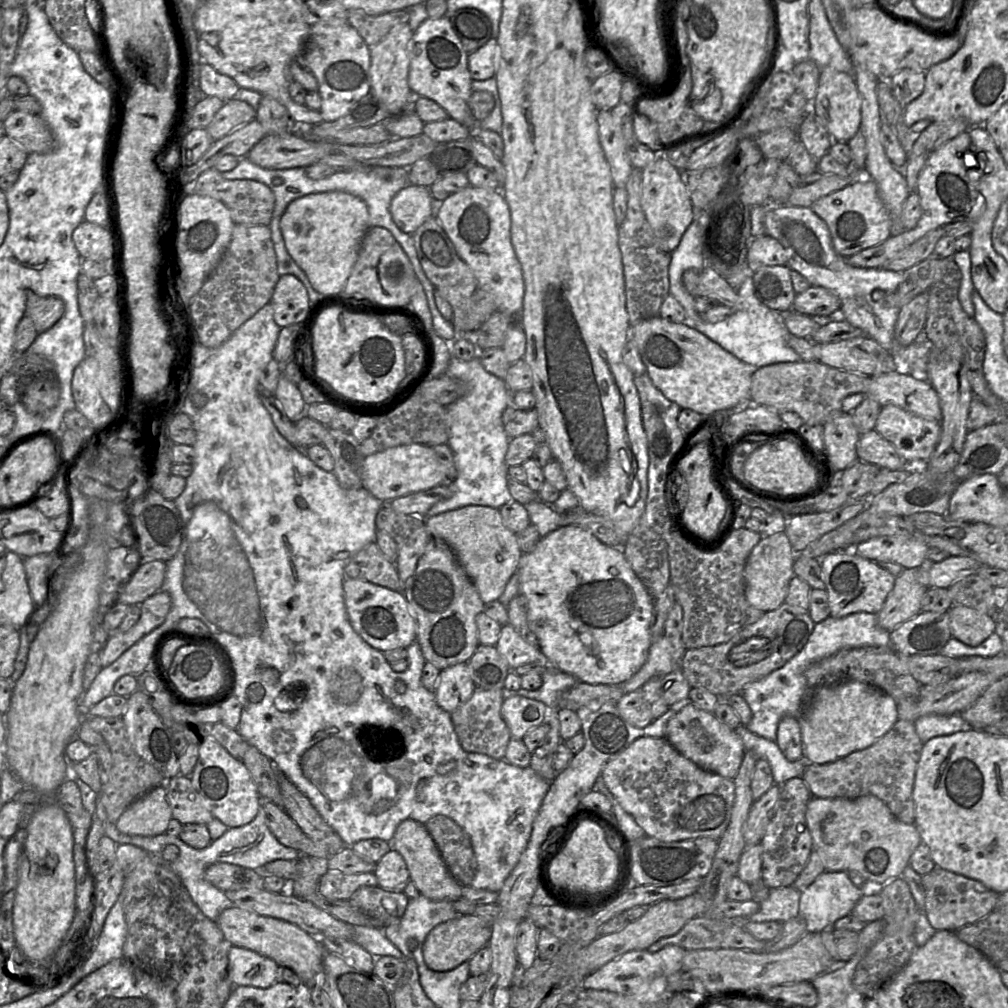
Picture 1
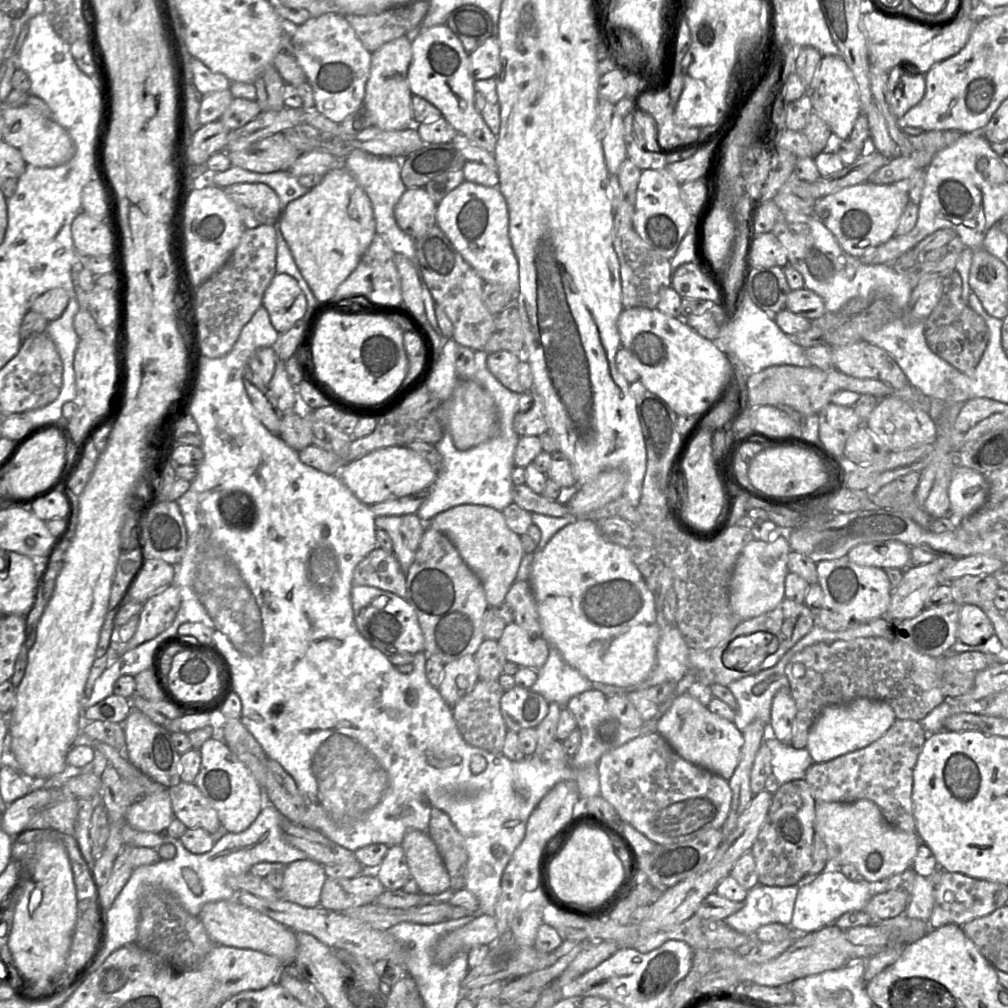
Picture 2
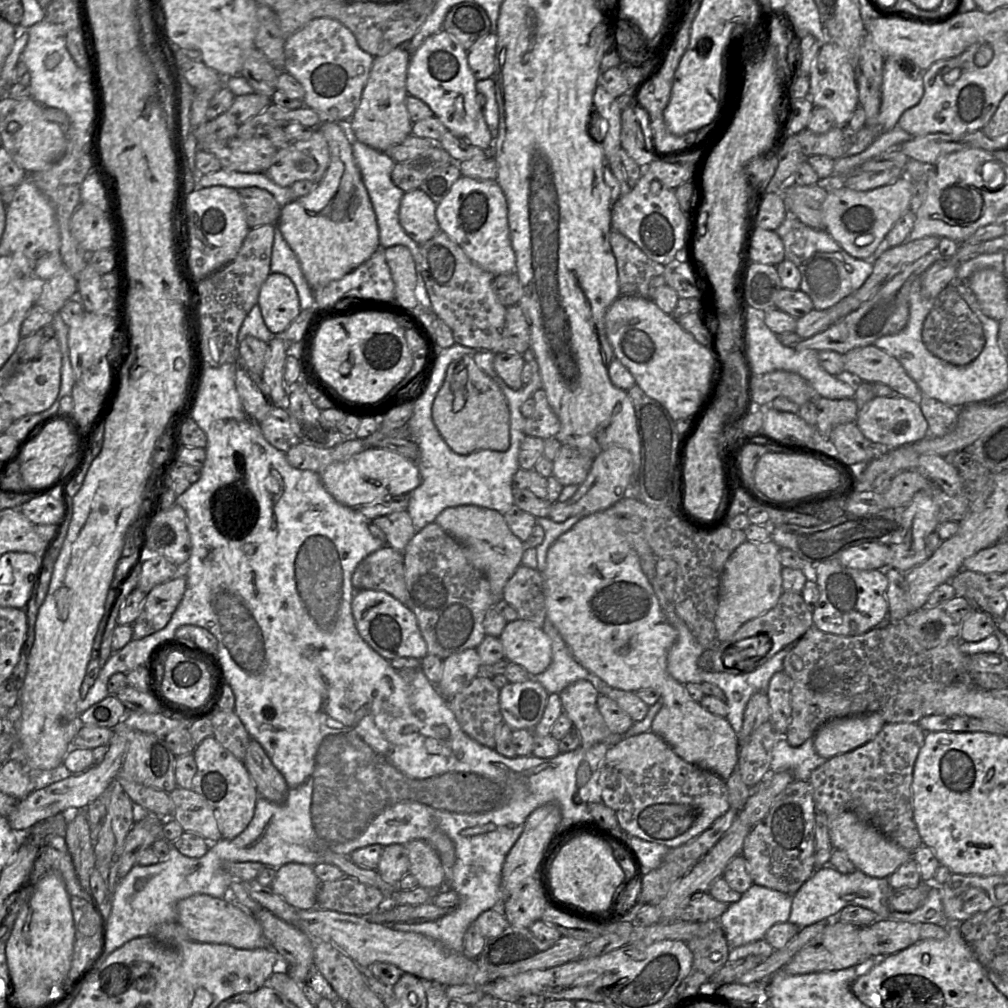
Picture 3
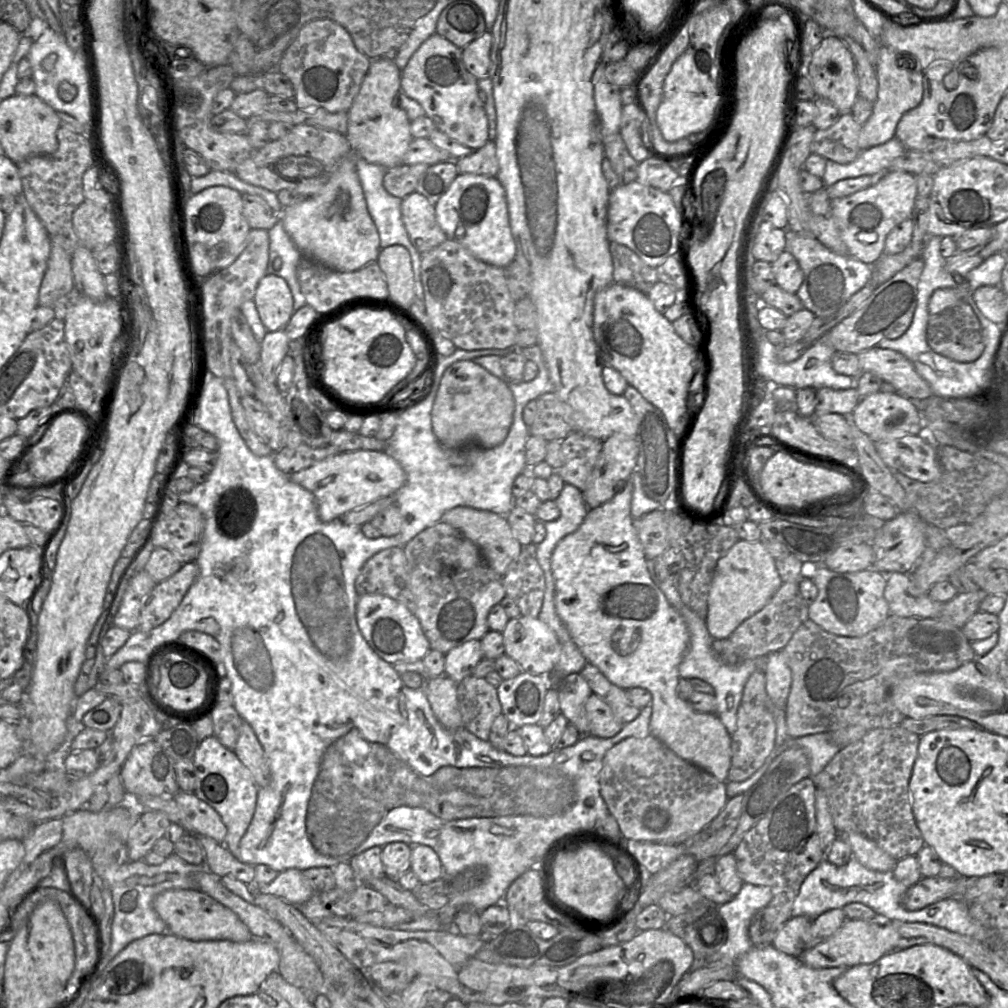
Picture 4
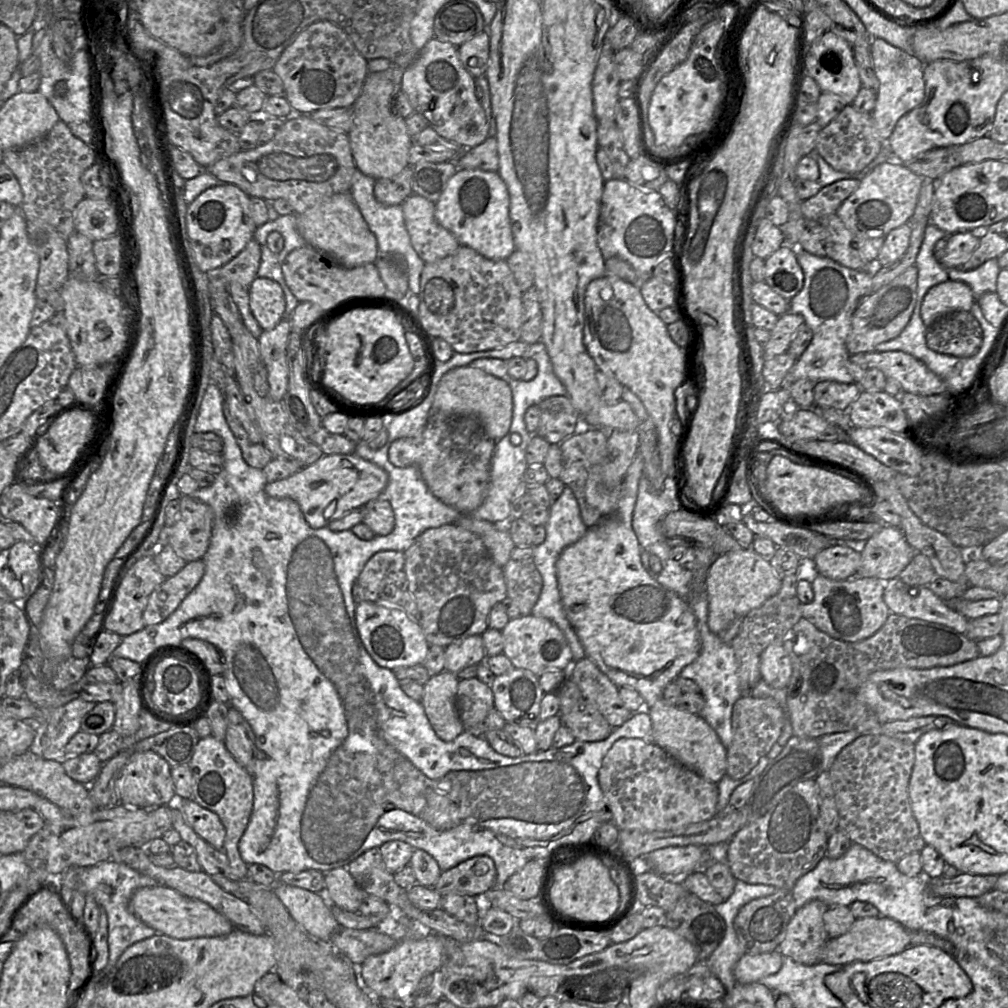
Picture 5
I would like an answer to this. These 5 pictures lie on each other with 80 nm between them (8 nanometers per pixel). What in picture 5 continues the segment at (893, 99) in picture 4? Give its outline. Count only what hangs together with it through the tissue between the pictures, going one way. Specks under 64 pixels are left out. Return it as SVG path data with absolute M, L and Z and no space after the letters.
M881 38L871 39L870 53L879 81L876 104L872 111L872 116L879 135L887 143L898 120L924 100L925 64L915 54L895 47Z

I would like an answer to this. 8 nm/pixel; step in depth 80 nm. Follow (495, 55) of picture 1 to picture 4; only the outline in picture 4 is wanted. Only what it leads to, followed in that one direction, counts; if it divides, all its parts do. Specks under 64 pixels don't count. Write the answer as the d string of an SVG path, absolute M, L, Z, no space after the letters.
M486 31L462 49L464 66L477 80L489 78L491 47L492 34Z

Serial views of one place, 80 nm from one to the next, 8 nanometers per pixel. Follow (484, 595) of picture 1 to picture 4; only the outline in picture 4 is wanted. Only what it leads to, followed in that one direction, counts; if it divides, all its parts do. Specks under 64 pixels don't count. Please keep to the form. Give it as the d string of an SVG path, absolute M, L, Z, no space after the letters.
M455 507L446 511L441 521L461 531L469 540L476 544L488 565L501 577L515 562L524 548L516 539L506 516L501 516L487 510L471 507Z

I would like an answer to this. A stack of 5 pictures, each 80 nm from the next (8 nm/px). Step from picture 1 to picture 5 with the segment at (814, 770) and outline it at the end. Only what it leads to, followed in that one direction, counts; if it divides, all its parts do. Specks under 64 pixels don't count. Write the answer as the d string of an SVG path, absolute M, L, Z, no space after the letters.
M865 733L844 747L828 769L838 809L838 829L878 857L897 863L904 856L926 846L910 805L908 786L915 762L915 744L880 733Z

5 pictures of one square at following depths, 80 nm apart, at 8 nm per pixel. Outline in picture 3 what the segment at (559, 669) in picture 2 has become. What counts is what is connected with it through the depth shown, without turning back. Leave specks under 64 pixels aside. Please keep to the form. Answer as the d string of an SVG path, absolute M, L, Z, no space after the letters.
M547 617L544 620L543 630L552 642L552 662L544 672L533 678L536 678L549 694L559 694L578 680L586 679L591 682L593 674L573 657L560 633Z

